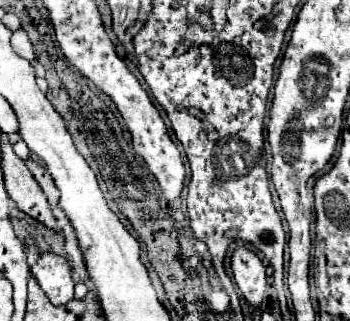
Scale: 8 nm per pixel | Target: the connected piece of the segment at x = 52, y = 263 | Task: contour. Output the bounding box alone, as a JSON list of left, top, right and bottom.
[30,253,74,305]

